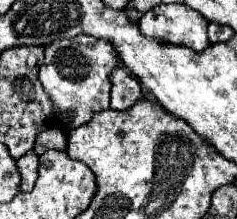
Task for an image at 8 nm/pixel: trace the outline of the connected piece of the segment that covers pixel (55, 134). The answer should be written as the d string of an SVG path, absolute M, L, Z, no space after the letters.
M53 126L49 130L43 130L35 140L35 152L41 156L45 150L66 150L67 136L61 132L61 128Z

